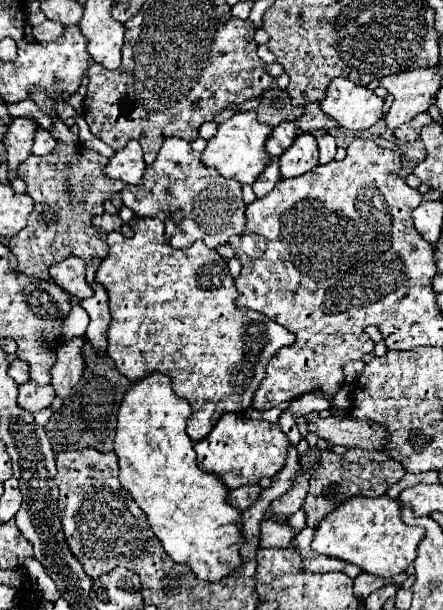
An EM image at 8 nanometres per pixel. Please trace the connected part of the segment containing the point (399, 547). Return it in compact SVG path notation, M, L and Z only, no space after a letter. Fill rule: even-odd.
M354 496L350 500L346 500L344 504L340 504L334 512L330 512L318 526L316 526L316 536L312 540L312 550L330 558L338 558L344 562L350 562L358 568L362 568L362 572L372 574L376 578L392 578L394 574L404 572L416 558L416 548L420 544L420 540L424 538L424 530L420 526L408 526L400 520L400 508L396 508L396 500L388 498L388 496L380 496L380 498L364 498L364 496Z

